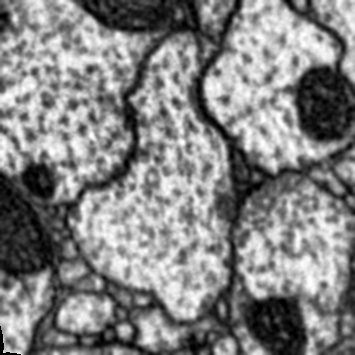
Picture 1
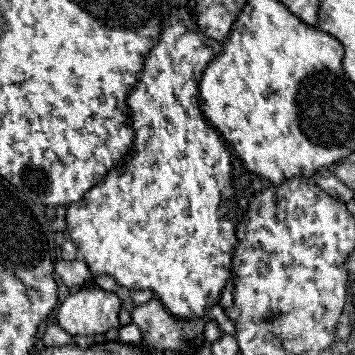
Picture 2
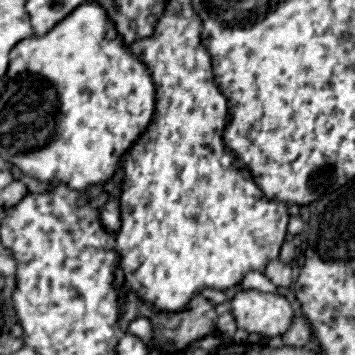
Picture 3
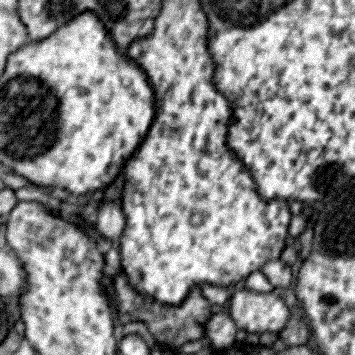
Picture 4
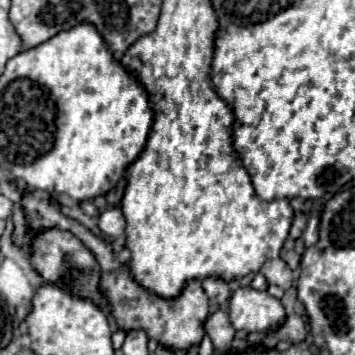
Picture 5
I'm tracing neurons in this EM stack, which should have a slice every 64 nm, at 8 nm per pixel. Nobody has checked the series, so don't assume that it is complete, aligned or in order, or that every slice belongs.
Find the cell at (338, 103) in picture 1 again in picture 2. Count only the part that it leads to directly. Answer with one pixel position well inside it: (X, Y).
(278, 94)

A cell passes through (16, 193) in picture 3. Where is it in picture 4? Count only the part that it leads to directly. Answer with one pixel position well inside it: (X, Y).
(1, 203)

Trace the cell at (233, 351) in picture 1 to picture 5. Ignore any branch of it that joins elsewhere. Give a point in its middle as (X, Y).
(134, 348)

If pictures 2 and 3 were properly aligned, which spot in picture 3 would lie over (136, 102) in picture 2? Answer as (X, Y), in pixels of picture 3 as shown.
(218, 102)

